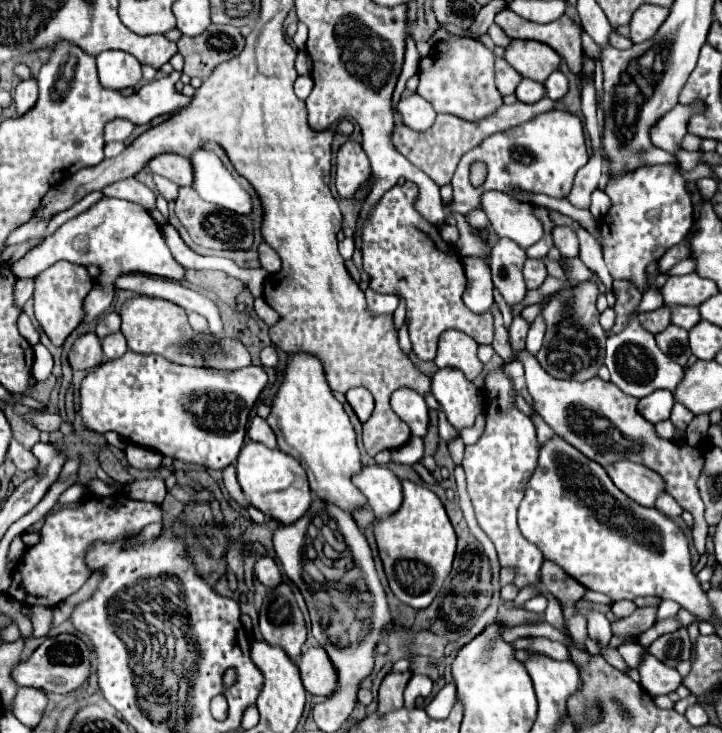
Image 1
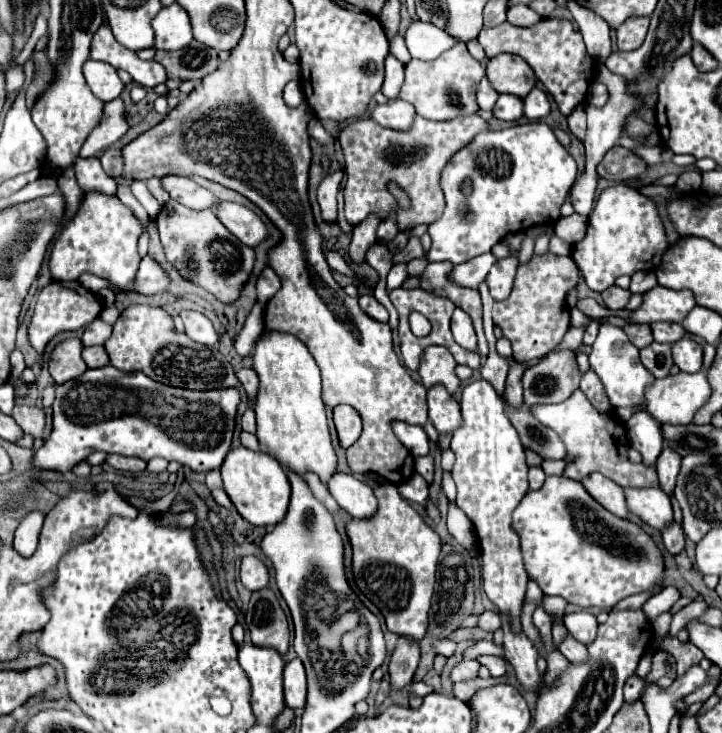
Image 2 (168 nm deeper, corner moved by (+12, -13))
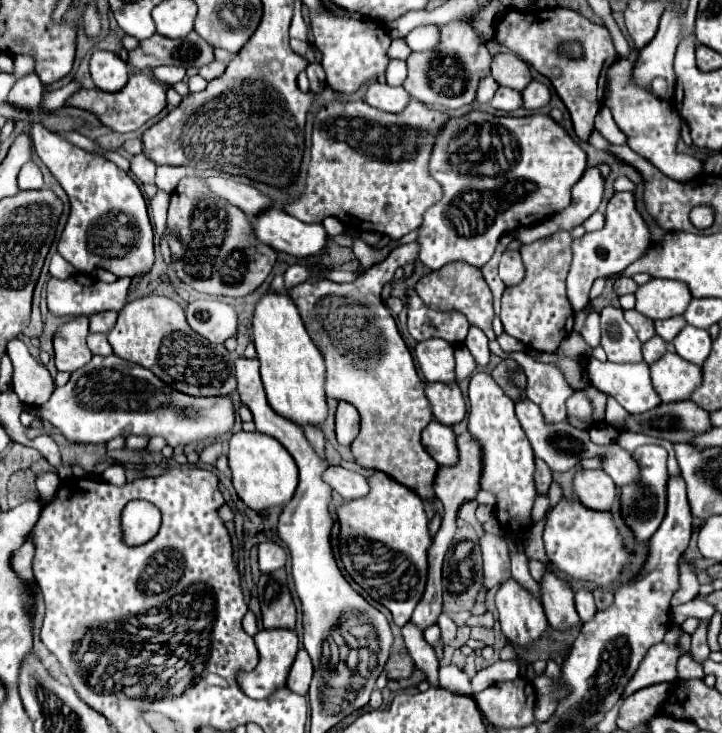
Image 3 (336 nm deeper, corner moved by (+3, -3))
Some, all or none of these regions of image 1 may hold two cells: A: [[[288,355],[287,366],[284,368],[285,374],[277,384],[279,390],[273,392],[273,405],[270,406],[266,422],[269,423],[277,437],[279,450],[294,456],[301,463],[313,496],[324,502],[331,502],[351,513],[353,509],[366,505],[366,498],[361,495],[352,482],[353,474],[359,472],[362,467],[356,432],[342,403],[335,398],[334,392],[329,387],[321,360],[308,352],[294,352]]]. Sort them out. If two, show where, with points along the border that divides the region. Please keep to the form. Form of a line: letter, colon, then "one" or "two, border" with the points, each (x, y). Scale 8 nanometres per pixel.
A: one

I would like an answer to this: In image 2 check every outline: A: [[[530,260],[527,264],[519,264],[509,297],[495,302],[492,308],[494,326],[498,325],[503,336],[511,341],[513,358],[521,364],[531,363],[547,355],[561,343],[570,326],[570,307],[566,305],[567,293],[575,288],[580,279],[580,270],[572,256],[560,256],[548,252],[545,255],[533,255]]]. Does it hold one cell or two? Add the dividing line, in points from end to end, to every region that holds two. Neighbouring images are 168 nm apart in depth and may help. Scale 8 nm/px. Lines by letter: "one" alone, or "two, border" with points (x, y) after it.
A: one

